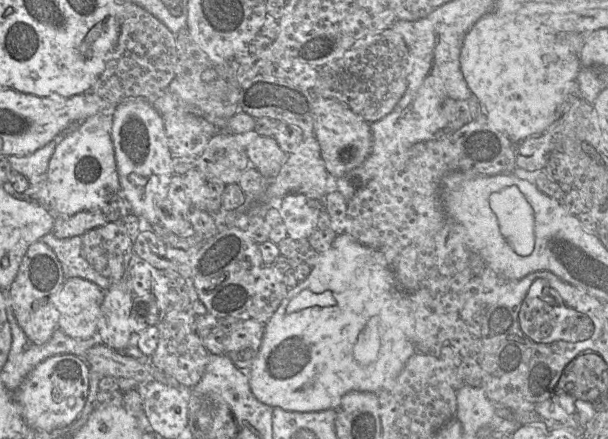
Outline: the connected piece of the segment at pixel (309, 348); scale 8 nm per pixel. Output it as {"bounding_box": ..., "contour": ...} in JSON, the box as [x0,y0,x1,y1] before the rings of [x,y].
{"bounding_box":[247,233,416,412],"contour":[[[342,233],[335,237],[328,251],[321,253],[318,263],[311,269],[308,278],[288,290],[286,297],[266,322],[259,351],[247,371],[247,375],[251,391],[260,402],[272,408],[278,407],[287,411],[318,412],[337,409],[342,397],[351,391],[379,393],[388,383],[392,383],[398,377],[408,359],[416,352],[411,300],[407,293],[399,287],[385,257],[380,251],[359,243],[347,233]]]}

